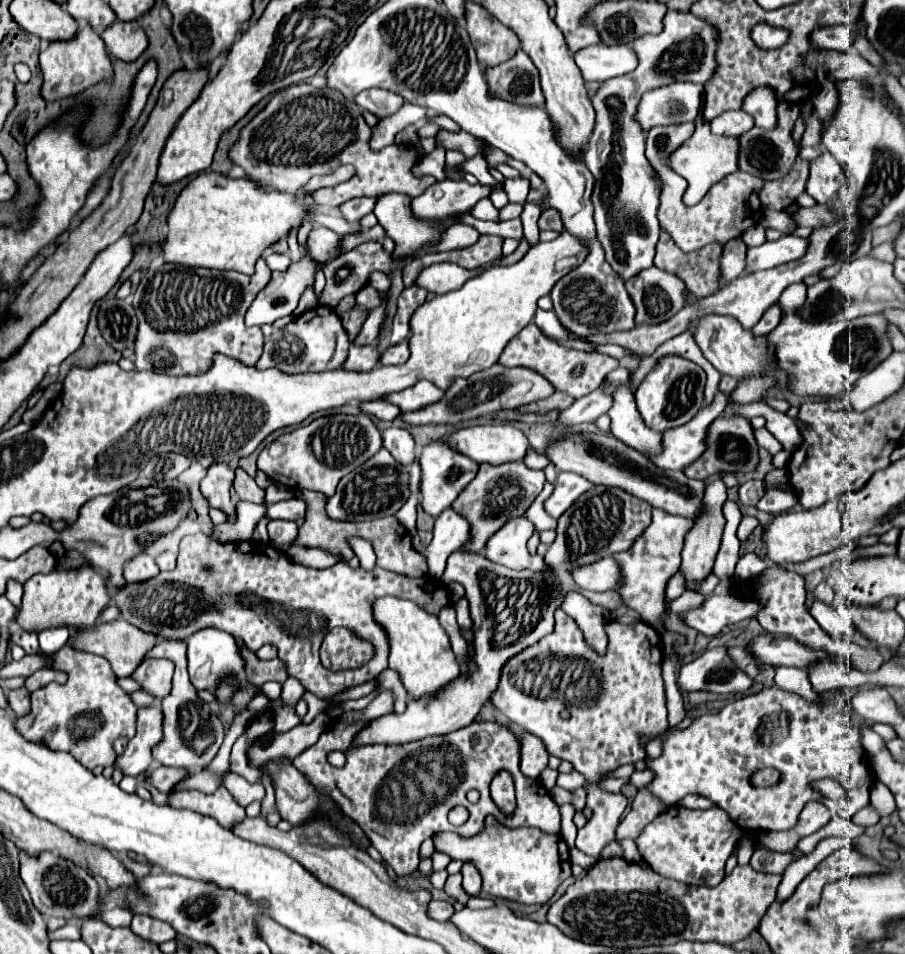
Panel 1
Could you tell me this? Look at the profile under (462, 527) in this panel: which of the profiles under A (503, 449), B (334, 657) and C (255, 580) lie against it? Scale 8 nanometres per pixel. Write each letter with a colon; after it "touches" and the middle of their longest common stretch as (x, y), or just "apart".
A: apart
B: apart
C: touches (434, 576)

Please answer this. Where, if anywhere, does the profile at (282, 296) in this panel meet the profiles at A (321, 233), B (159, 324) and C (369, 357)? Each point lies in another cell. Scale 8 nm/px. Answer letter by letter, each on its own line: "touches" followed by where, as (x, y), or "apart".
A: touches (316, 258)
B: touches (252, 301)
C: apart

